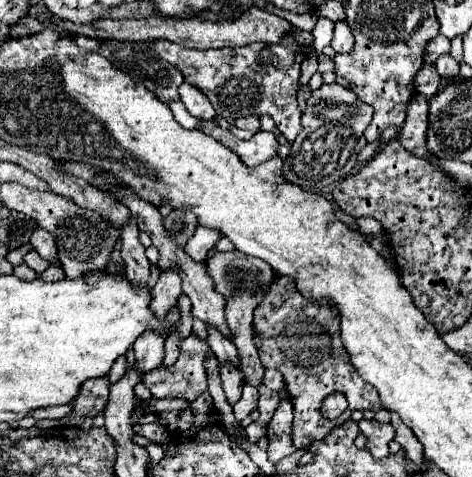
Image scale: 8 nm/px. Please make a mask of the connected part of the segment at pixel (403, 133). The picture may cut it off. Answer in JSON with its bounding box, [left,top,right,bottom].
[400,94,430,158]

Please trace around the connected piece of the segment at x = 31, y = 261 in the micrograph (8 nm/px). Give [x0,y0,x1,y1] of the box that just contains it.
[24,250,50,274]

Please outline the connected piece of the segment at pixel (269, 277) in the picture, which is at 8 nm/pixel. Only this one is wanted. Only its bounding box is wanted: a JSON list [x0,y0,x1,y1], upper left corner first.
[206,252,276,298]

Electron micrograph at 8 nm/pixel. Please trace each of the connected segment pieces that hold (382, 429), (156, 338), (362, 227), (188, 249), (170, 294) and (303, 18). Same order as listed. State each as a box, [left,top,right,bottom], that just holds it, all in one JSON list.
[[358,420,394,458],[134,330,166,376],[356,218,382,236],[184,226,220,262],[150,270,182,322],[267,3,319,32]]

